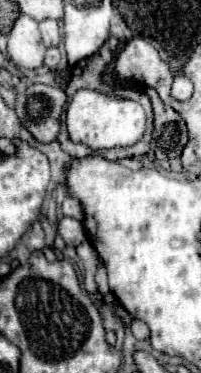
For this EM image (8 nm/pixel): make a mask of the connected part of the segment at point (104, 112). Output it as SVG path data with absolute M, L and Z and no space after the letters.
M81 89L69 102L66 110L66 126L69 137L77 143L85 143L91 149L107 150L136 144L145 135L145 111L139 103L107 97L97 91Z

